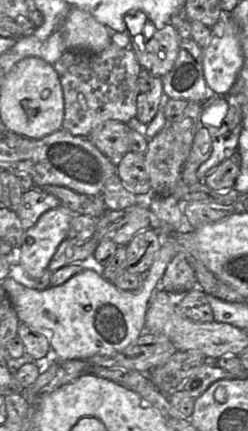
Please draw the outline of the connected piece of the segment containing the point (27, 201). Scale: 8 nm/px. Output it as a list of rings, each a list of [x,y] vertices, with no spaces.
[[[31,188],[23,192],[20,205],[16,211],[25,229],[34,226],[39,217],[48,210],[62,205],[62,202],[54,195]]]

